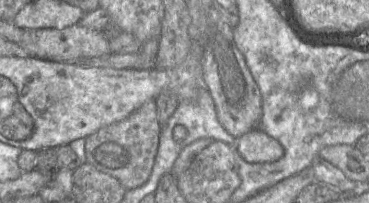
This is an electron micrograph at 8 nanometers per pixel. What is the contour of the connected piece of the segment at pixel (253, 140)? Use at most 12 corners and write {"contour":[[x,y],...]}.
{"contour":[[259,128],[239,137],[248,163],[275,162],[281,143]]}

